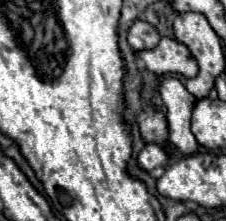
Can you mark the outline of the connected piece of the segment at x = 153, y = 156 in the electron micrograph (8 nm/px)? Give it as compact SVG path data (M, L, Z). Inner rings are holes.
M147 144L139 156L137 156L137 164L139 168L143 168L145 172L151 172L155 170L157 166L165 166L169 162L165 150L159 146L159 144Z

